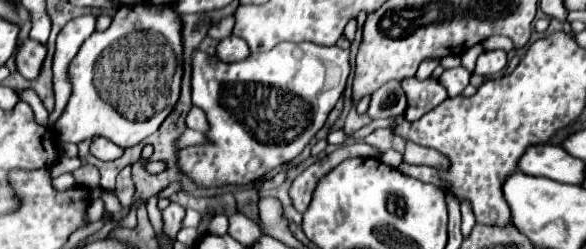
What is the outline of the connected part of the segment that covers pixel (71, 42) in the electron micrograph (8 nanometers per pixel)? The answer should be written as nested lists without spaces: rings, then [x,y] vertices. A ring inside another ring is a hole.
[[[81,16],[71,20],[57,36],[57,46],[55,46],[55,58],[53,58],[53,88],[55,88],[55,110],[49,116],[51,124],[57,122],[61,116],[69,94],[71,94],[71,84],[67,80],[67,66],[73,60],[73,56],[79,52],[81,44],[93,34],[95,30],[95,16]]]

